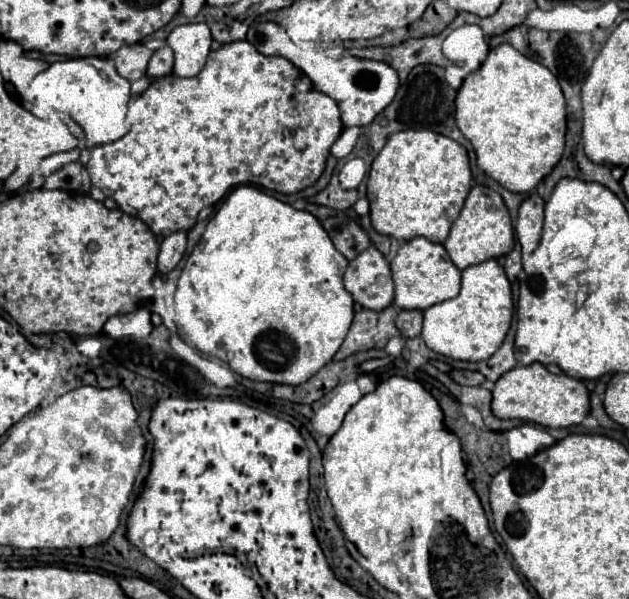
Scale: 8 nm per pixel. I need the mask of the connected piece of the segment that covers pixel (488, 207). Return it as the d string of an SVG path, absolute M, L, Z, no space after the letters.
M473 186L465 206L459 214L459 218L453 222L449 238L445 240L445 248L453 260L453 264L463 270L467 266L479 264L487 258L499 258L507 252L511 252L515 246L515 232L513 232L513 222L507 212L507 208L497 208L489 202L489 196L483 186Z

